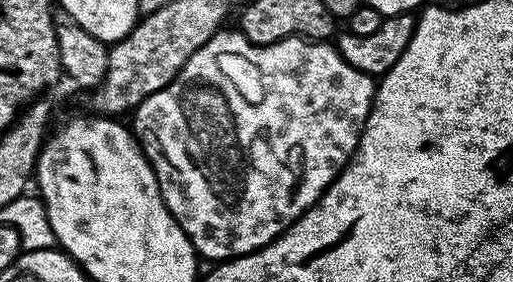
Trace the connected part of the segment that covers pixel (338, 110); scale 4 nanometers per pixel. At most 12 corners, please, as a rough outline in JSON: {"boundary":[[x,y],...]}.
{"boundary":[[222,30],[132,113],[198,257],[266,248],[375,80]]}

